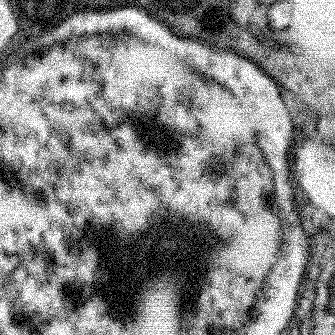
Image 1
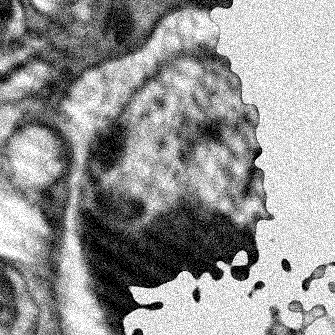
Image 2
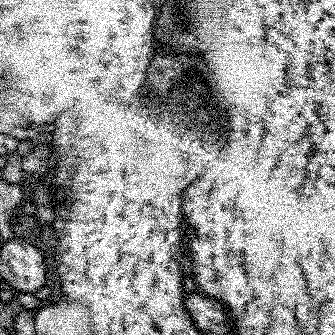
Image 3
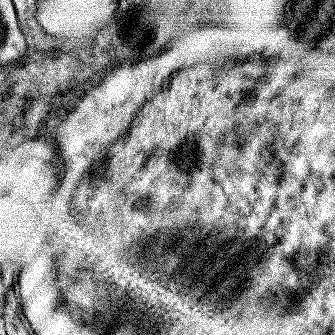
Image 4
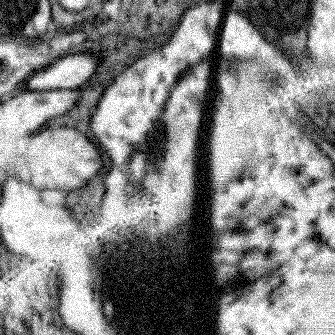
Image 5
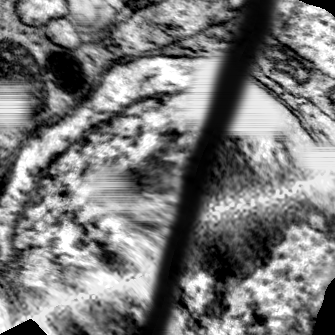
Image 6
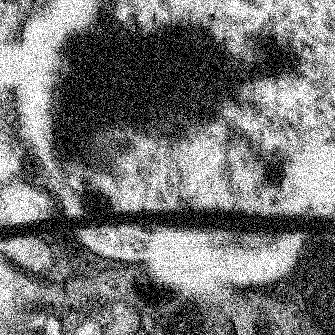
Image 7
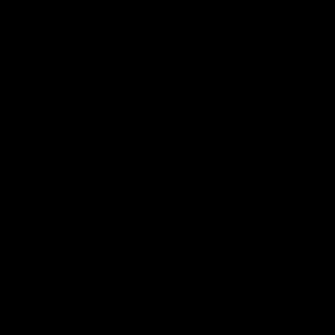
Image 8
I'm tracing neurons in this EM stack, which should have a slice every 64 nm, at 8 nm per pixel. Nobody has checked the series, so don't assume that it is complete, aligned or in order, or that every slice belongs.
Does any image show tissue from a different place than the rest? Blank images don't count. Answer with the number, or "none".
3

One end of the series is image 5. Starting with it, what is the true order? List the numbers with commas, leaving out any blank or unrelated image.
5, 2, 7, 4, 6, 1

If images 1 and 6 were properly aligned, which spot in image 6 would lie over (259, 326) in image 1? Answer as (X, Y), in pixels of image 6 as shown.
(292, 138)

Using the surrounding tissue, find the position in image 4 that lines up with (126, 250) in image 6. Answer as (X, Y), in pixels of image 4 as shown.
(254, 160)

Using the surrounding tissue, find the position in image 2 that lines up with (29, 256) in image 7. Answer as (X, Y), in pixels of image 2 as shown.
(12, 86)

